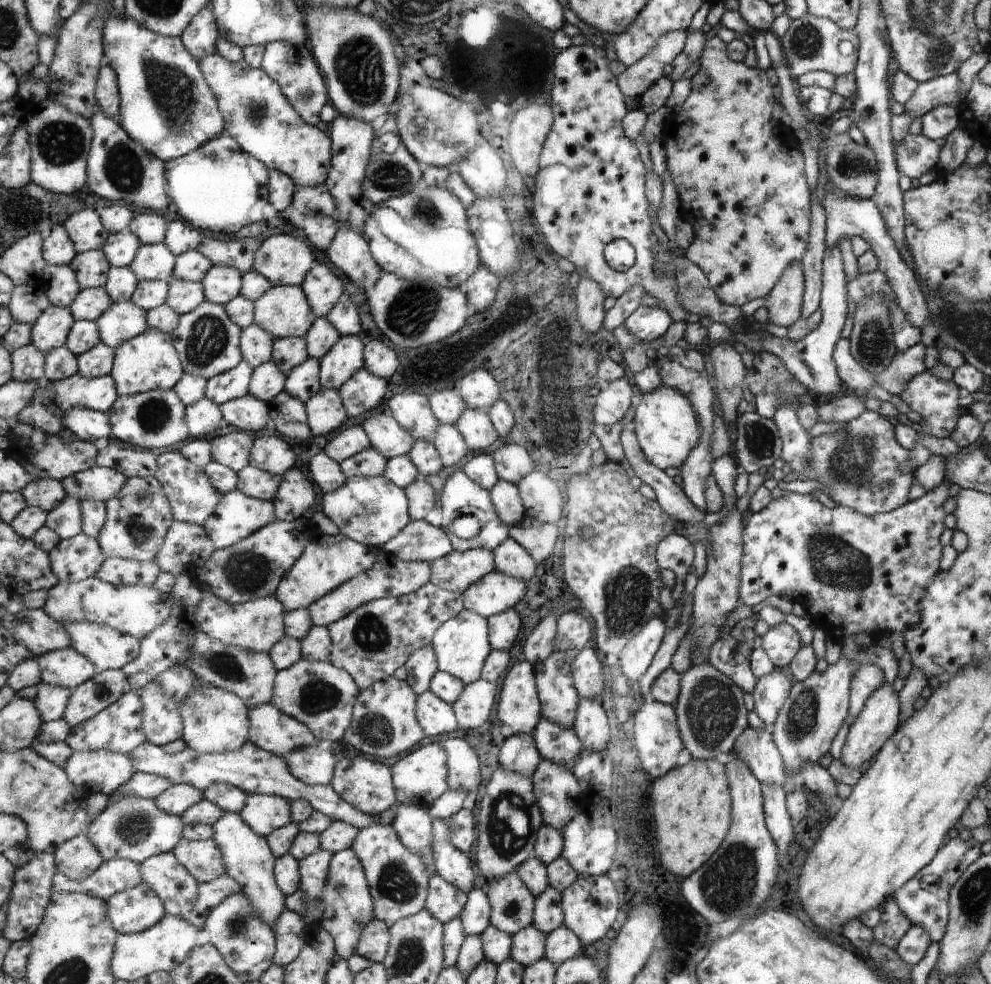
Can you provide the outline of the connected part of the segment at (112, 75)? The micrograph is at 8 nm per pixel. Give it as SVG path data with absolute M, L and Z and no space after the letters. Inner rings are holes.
M105 56L101 68L97 97L104 112L120 122L120 120L122 120L121 88L118 72L114 70L114 66L110 66L110 58L108 58L108 56Z

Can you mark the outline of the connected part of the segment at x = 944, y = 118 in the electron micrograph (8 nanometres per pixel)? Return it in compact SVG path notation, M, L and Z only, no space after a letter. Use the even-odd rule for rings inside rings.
M950 105L932 108L922 116L922 135L936 142L943 142L956 128L962 126L960 110Z

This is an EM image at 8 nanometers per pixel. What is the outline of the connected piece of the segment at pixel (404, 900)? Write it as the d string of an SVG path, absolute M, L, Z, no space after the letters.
M374 822L364 827L354 840L352 848L364 867L370 894L374 898L374 919L386 924L395 923L400 918L425 909L425 901L429 896L429 876L426 874L426 868L418 854L408 852L391 824Z

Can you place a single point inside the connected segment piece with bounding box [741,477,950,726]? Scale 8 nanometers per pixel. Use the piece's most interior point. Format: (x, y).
(855, 574)

